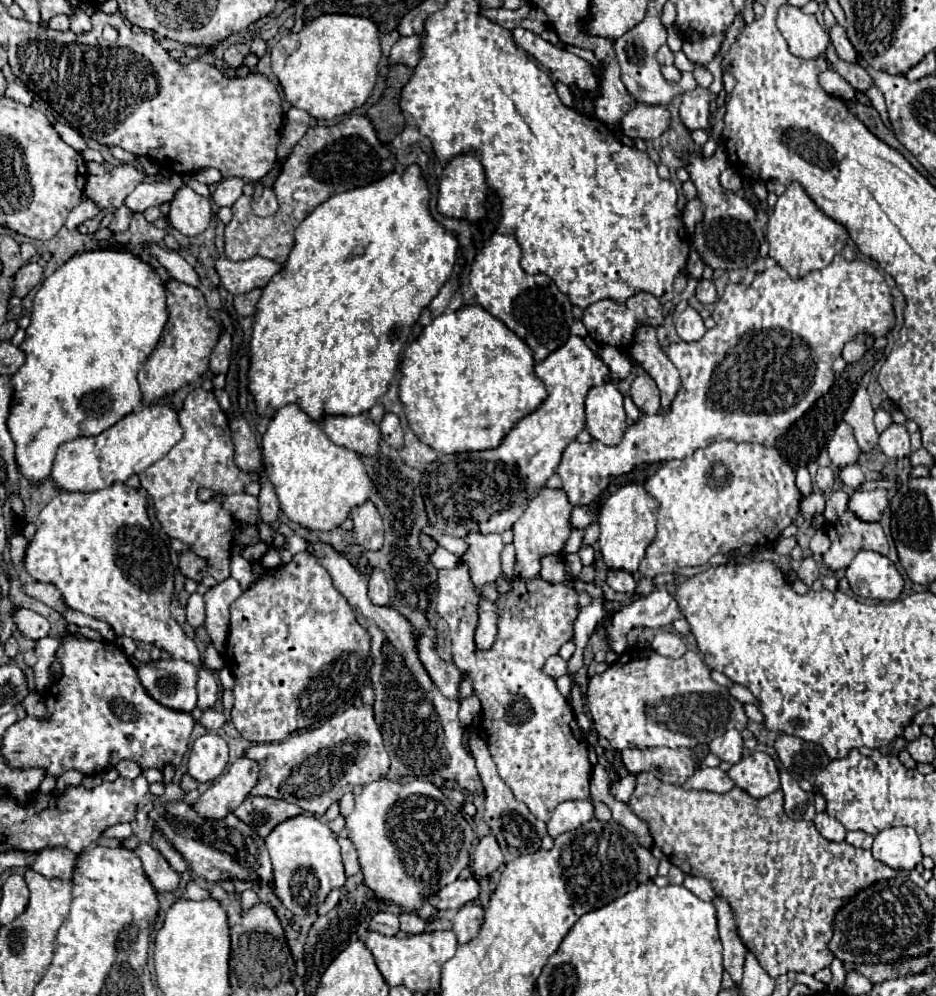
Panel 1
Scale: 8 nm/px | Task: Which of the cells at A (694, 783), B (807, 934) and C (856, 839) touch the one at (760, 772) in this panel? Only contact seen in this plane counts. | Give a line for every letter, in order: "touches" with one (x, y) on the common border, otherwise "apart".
A: touches (731, 778)
B: touches (754, 796)
C: apart

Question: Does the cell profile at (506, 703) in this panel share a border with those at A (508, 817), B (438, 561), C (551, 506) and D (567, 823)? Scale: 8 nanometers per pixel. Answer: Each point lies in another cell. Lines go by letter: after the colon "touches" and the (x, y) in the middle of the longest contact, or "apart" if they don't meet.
A: touches (509, 787)
B: touches (449, 568)
C: touches (525, 580)
D: touches (563, 802)

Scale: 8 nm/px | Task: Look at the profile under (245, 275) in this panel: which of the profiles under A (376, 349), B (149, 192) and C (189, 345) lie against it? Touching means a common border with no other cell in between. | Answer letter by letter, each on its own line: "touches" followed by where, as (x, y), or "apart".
A: touches (273, 275)
B: apart
C: apart

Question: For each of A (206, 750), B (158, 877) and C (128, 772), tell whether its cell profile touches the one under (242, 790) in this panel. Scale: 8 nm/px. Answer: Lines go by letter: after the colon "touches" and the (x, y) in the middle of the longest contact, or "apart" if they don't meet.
A: touches (222, 772)
B: apart
C: apart

